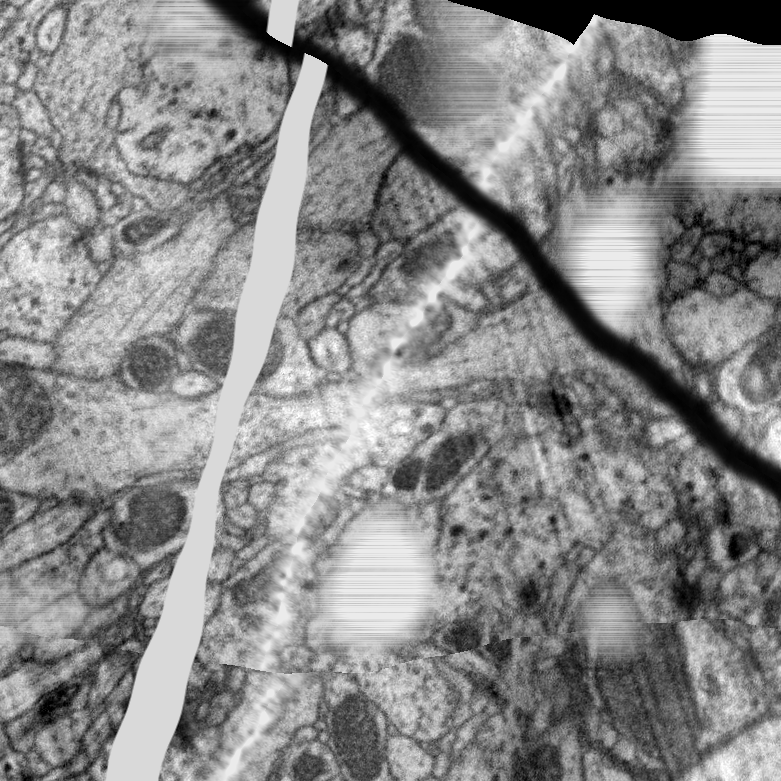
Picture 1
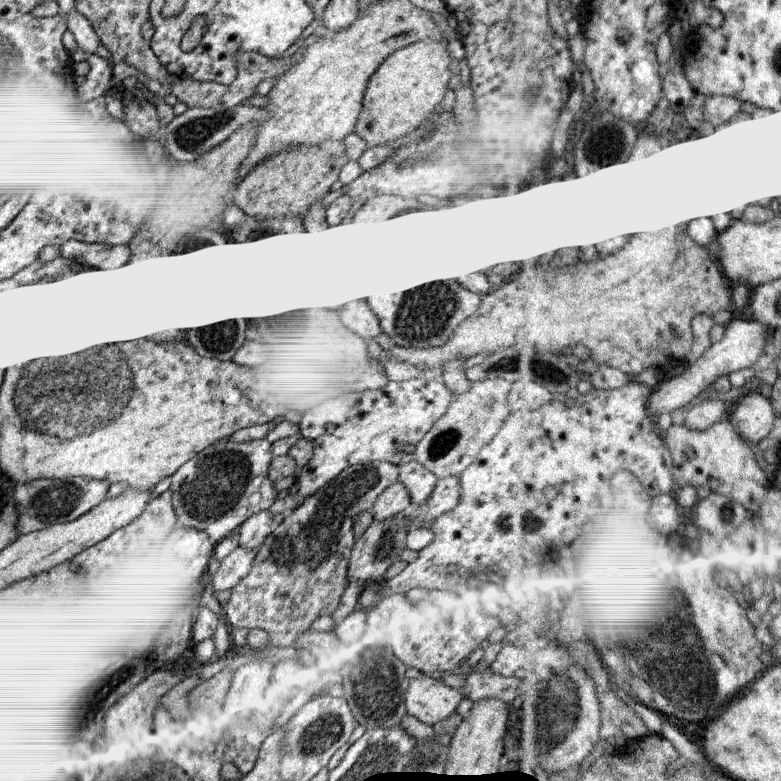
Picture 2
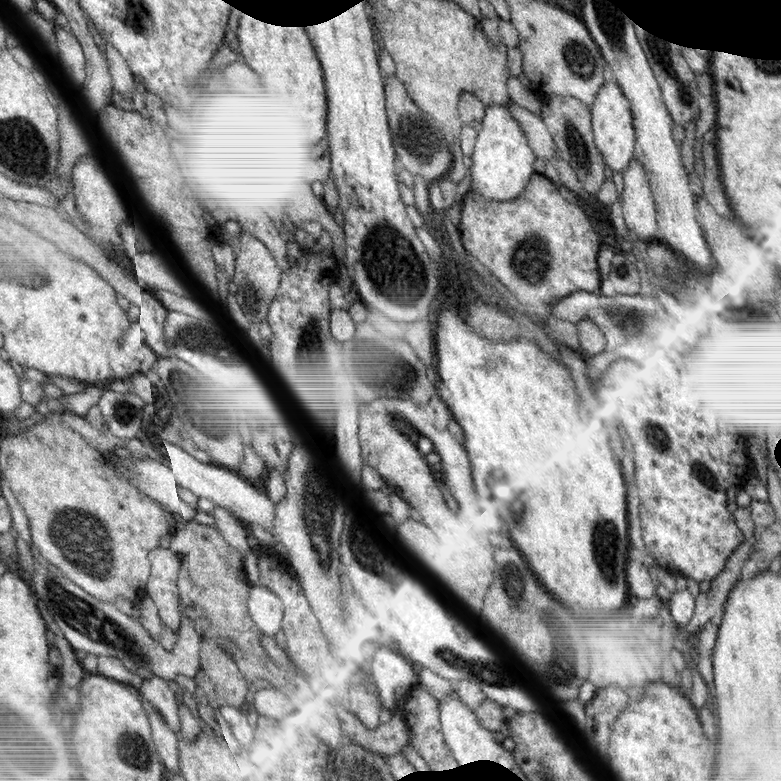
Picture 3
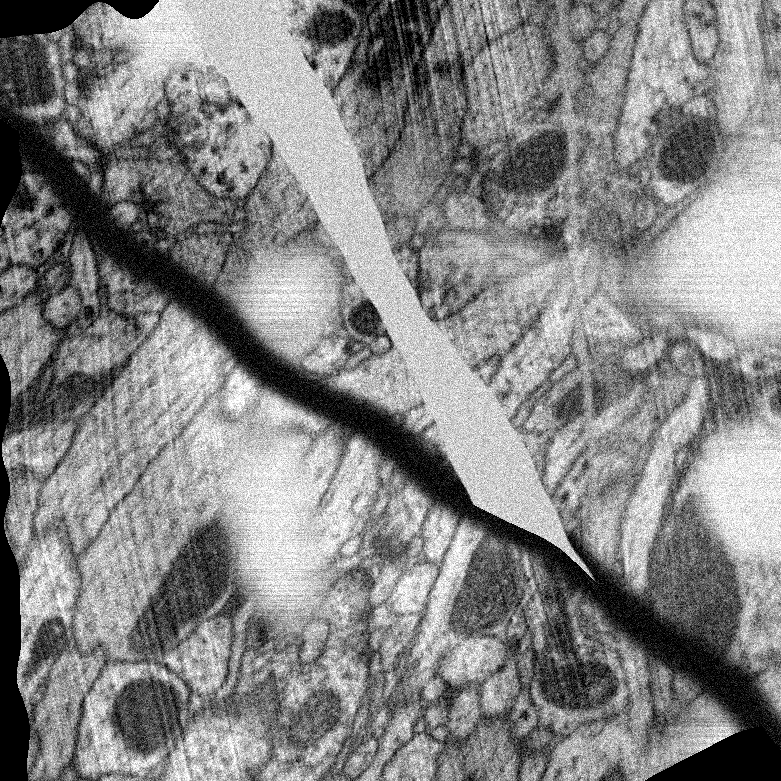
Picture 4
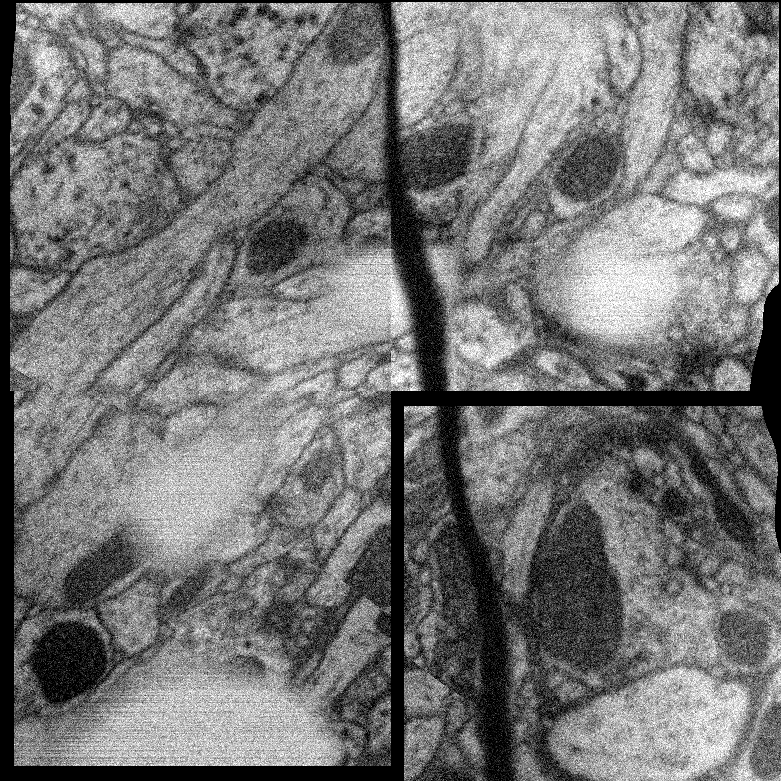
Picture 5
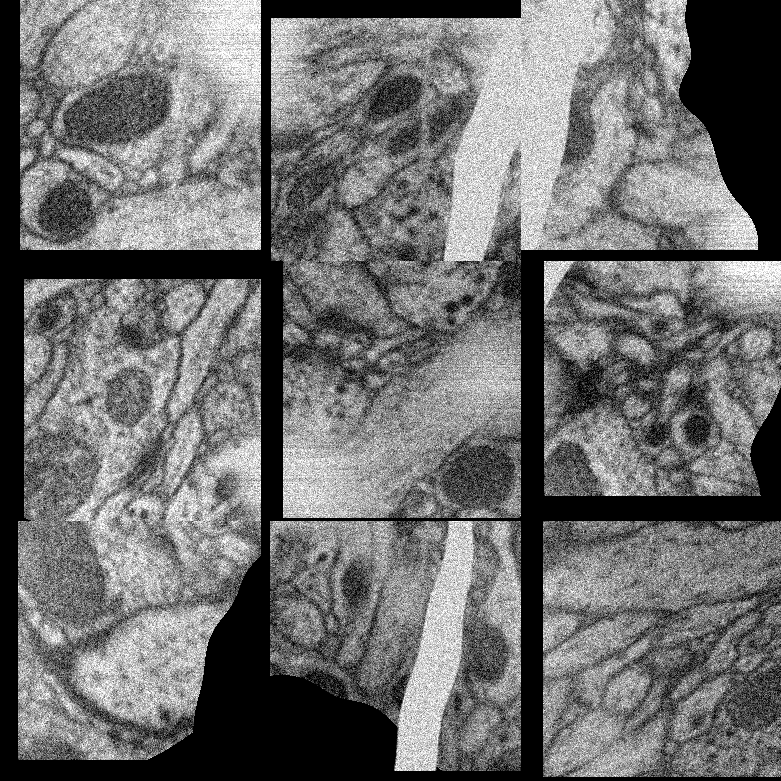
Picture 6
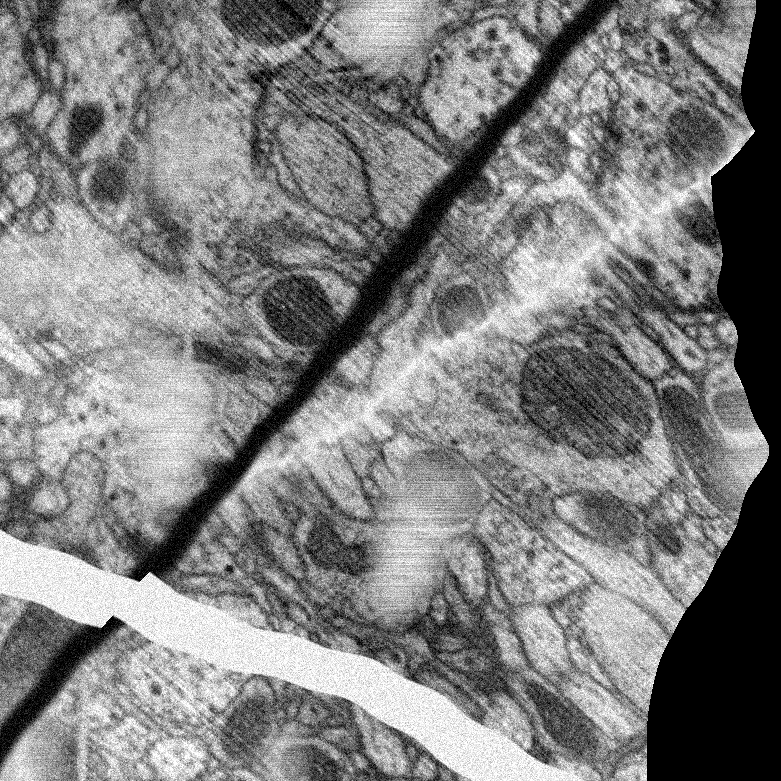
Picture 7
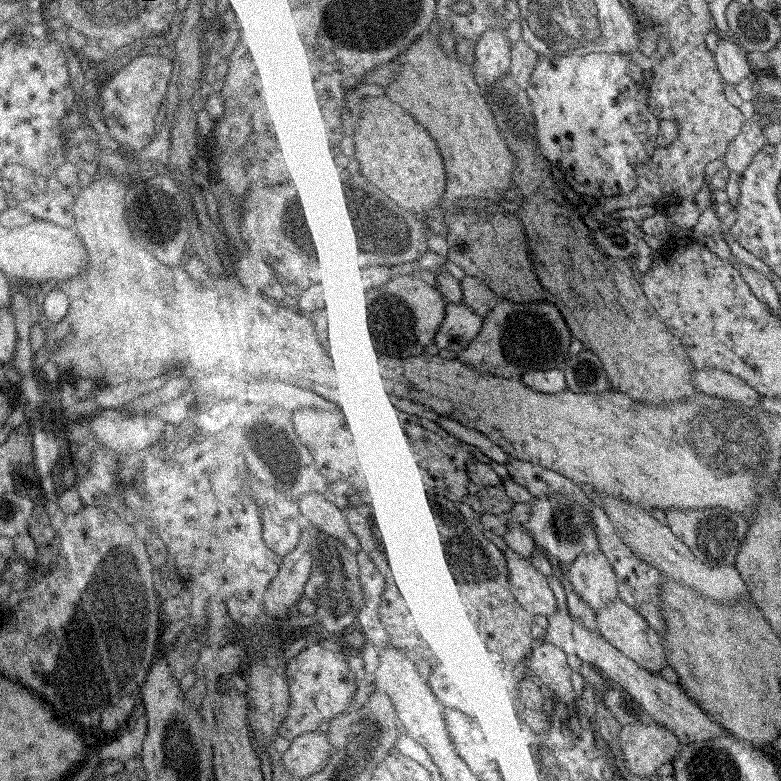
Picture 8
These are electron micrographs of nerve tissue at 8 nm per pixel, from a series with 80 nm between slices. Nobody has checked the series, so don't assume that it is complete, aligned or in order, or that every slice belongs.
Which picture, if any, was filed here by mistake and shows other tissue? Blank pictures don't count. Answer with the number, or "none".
3

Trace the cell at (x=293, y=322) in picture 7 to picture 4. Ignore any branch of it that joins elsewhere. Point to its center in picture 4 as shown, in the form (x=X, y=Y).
(x=453, y=267)

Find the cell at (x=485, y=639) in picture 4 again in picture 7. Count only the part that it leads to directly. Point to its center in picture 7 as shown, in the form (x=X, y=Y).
(x=178, y=762)

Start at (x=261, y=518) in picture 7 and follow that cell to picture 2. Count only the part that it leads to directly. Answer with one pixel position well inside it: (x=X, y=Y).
(x=394, y=501)

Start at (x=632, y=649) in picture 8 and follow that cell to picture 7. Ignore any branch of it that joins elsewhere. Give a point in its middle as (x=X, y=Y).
(x=541, y=637)

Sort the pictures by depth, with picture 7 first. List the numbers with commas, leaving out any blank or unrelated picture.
7, 2, 1, 8, 6, 5, 4

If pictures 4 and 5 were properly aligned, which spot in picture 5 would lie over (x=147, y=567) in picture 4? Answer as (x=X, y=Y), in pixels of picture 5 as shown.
(x=96, y=511)

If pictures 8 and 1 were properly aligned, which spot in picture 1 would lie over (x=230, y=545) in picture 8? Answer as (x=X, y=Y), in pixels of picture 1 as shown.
(x=481, y=550)

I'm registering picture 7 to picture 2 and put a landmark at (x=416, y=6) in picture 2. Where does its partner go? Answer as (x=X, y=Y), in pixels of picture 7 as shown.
(x=310, y=74)

